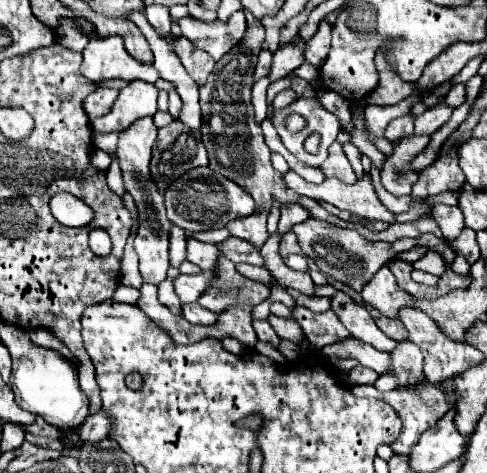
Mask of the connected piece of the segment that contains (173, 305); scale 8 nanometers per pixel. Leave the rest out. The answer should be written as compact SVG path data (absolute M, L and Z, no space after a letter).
M167 278L165 284L159 286L159 300L171 310L173 314L181 314L182 304L177 300L177 294L173 290L173 280Z

